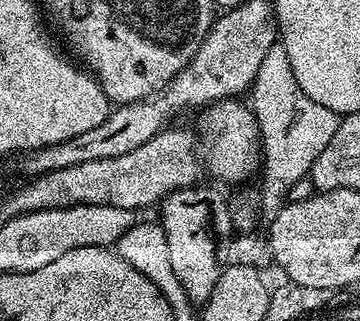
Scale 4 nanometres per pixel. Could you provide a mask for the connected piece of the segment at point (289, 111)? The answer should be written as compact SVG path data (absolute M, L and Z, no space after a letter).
M282 43L272 45L262 59L262 66L258 69L250 90L251 97L252 110L258 121L261 137L262 204L265 210L276 211L285 202L290 188L311 174L318 155L334 137L339 118L324 103L315 103L314 99L310 99L302 91Z

